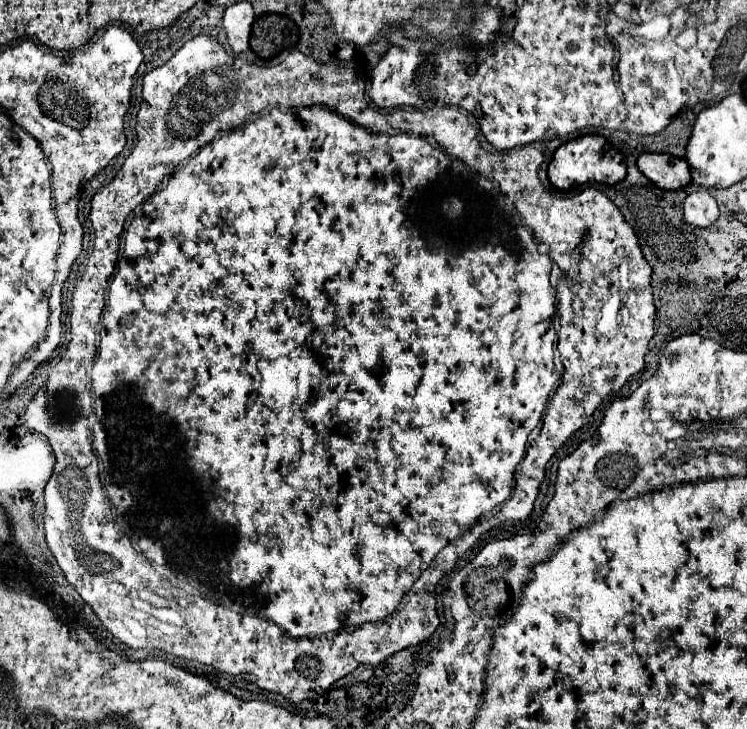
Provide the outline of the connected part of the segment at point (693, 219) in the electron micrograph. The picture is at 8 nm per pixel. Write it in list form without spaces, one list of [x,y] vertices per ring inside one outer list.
[[[707,190],[691,192],[685,198],[683,212],[685,212],[685,222],[689,222],[693,226],[699,226],[699,228],[707,228],[707,226],[715,224],[717,216],[719,216],[717,202]]]

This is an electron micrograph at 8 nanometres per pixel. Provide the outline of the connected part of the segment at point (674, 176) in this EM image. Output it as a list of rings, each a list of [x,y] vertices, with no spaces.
[[[641,154],[637,166],[663,190],[679,190],[691,182],[689,164],[671,154]]]

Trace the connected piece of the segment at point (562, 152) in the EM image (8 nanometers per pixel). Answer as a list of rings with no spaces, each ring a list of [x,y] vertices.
[[[599,134],[579,136],[561,144],[555,150],[553,160],[549,164],[549,180],[559,190],[571,190],[585,182],[599,182],[613,186],[619,180],[623,180],[625,174],[627,174],[627,164],[623,164],[623,154],[613,144],[607,144],[607,138]]]

